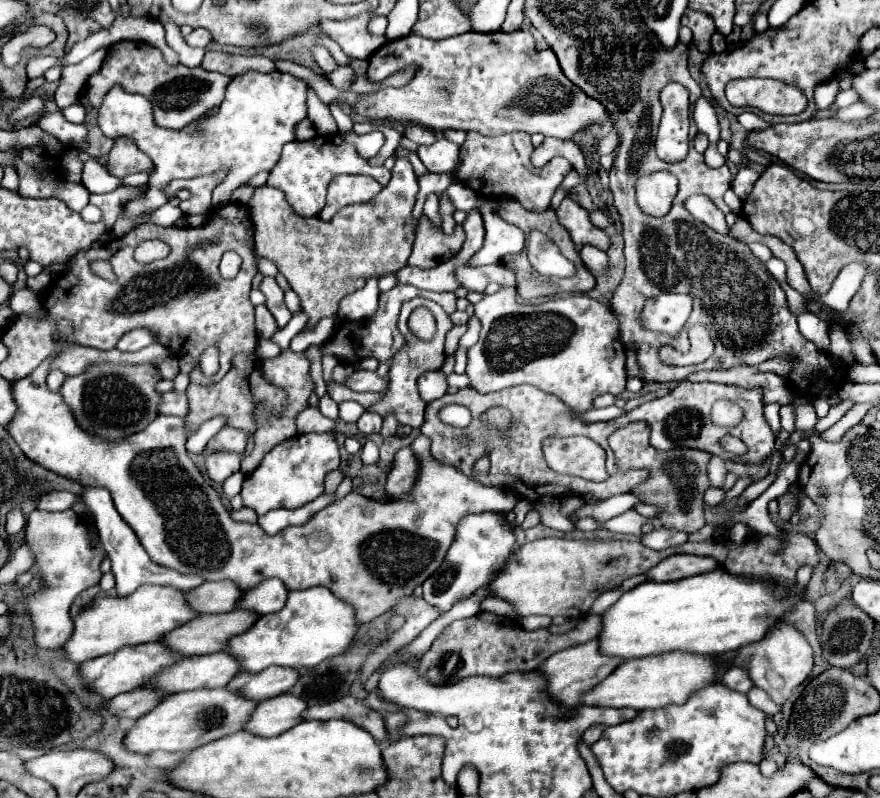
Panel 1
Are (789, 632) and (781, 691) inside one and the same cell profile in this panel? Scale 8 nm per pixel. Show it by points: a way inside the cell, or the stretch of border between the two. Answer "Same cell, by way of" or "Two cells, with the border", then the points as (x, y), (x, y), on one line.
Same cell, by way of (786, 688)

